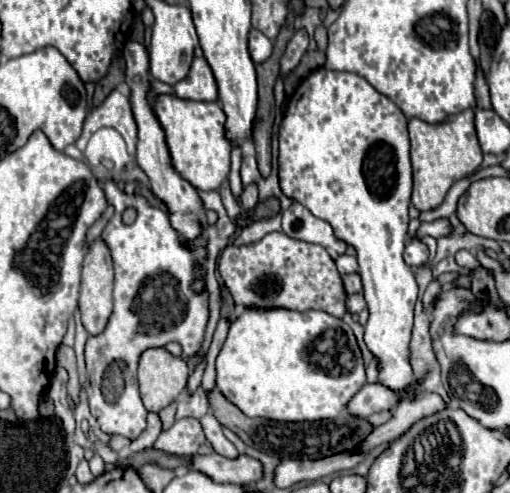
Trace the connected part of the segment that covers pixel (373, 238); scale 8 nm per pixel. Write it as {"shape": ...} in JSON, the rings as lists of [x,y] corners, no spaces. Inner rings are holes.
{"shape":[[[317,68],[313,70],[301,84],[299,88],[293,92],[285,118],[281,122],[281,130],[279,130],[279,182],[281,182],[281,190],[301,202],[313,216],[329,222],[335,230],[335,236],[343,242],[347,242],[349,246],[353,246],[357,250],[357,260],[359,260],[359,276],[363,282],[363,296],[369,308],[369,318],[365,324],[365,344],[371,350],[371,354],[377,360],[377,380],[379,384],[383,384],[385,388],[401,394],[405,392],[409,386],[413,386],[415,376],[413,376],[413,368],[409,364],[409,342],[411,342],[411,328],[413,328],[413,308],[417,302],[417,282],[413,276],[413,270],[403,262],[403,246],[407,240],[407,222],[409,222],[409,198],[411,198],[411,160],[409,160],[409,136],[407,136],[407,118],[405,114],[383,94],[379,94],[363,76],[359,74],[351,74],[351,72],[331,72],[325,68]]]}

